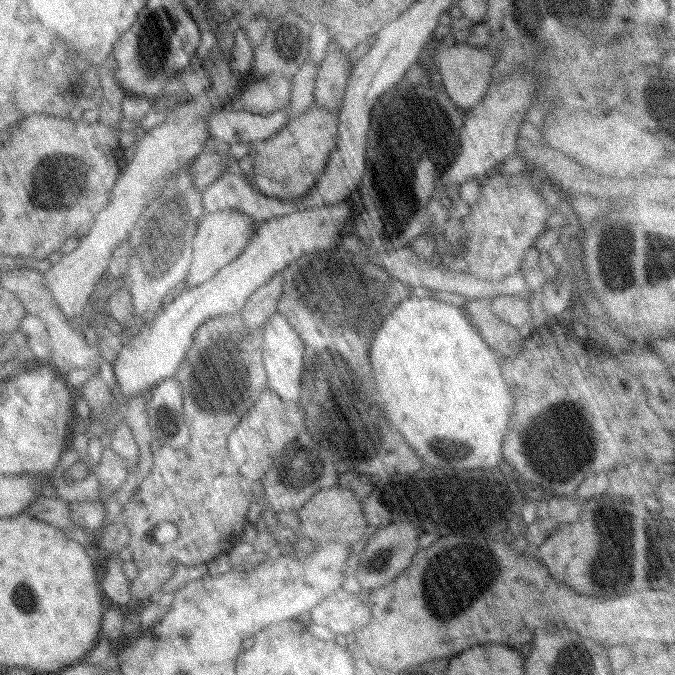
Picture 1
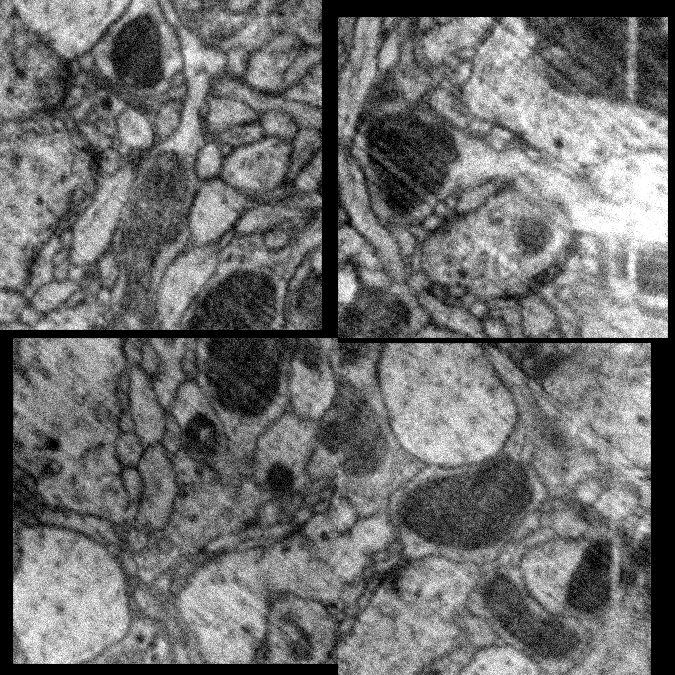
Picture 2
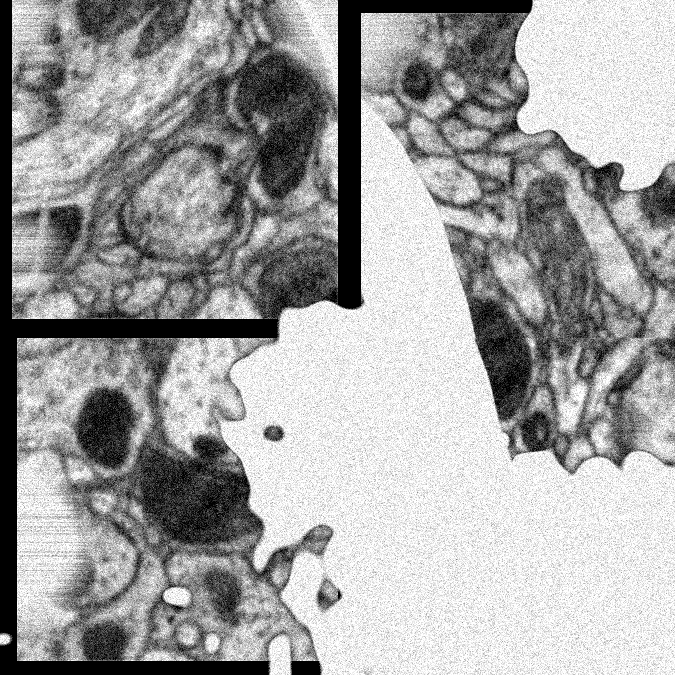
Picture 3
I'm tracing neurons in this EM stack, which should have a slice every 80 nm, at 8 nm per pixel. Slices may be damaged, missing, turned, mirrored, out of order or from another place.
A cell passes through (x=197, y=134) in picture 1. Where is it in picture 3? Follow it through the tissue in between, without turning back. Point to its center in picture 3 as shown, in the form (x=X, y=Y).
(x=613, y=267)

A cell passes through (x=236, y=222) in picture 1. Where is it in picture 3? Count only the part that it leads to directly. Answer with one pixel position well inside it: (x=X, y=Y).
(x=513, y=272)

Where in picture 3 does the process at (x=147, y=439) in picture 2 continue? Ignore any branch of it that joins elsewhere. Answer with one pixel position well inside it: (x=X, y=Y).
(x=669, y=312)

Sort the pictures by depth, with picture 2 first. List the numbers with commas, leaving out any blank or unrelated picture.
2, 3, 1

